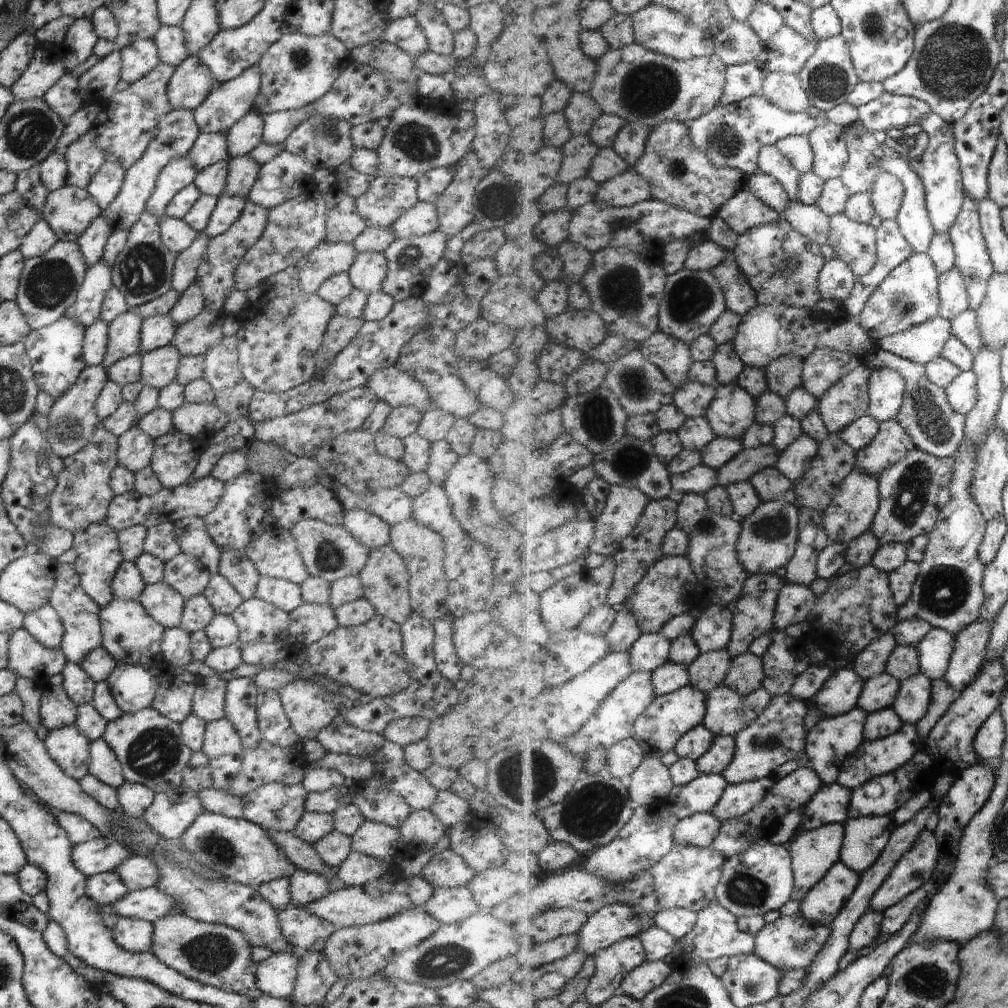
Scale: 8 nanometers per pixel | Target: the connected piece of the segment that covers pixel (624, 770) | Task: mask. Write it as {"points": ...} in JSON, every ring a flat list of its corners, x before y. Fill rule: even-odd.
{"points":[[634,737,624,740,624,744,616,744,616,748,610,748,610,762,608,762,612,776,618,779,633,777,648,752,648,749,640,745]]}

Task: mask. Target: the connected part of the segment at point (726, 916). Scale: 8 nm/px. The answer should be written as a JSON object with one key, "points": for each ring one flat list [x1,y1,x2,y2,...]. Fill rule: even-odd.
{"points":[[715,902,711,907,699,913,699,924,682,940,685,952,707,962,727,957,731,960,736,956,755,954,757,937,739,928,739,919,723,905]]}

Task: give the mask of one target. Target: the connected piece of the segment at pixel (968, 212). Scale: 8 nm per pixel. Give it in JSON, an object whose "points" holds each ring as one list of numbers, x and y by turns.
{"points":[[971,195,967,196,963,211,959,215,957,224,950,232,950,237,957,253,957,266,963,273,968,291,971,293,971,308,979,312,980,308,983,308,984,300,987,300,991,288,991,279,996,271,991,258,991,250,987,244,987,237,983,230,980,204,976,203]]}

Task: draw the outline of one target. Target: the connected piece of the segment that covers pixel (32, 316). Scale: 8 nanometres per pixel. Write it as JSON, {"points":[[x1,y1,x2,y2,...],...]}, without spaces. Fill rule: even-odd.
{"points":[[57,241,43,256,28,258,19,277,16,305,25,316,28,327,37,330,64,317,64,312,76,301,82,286,86,266,74,241]]}

